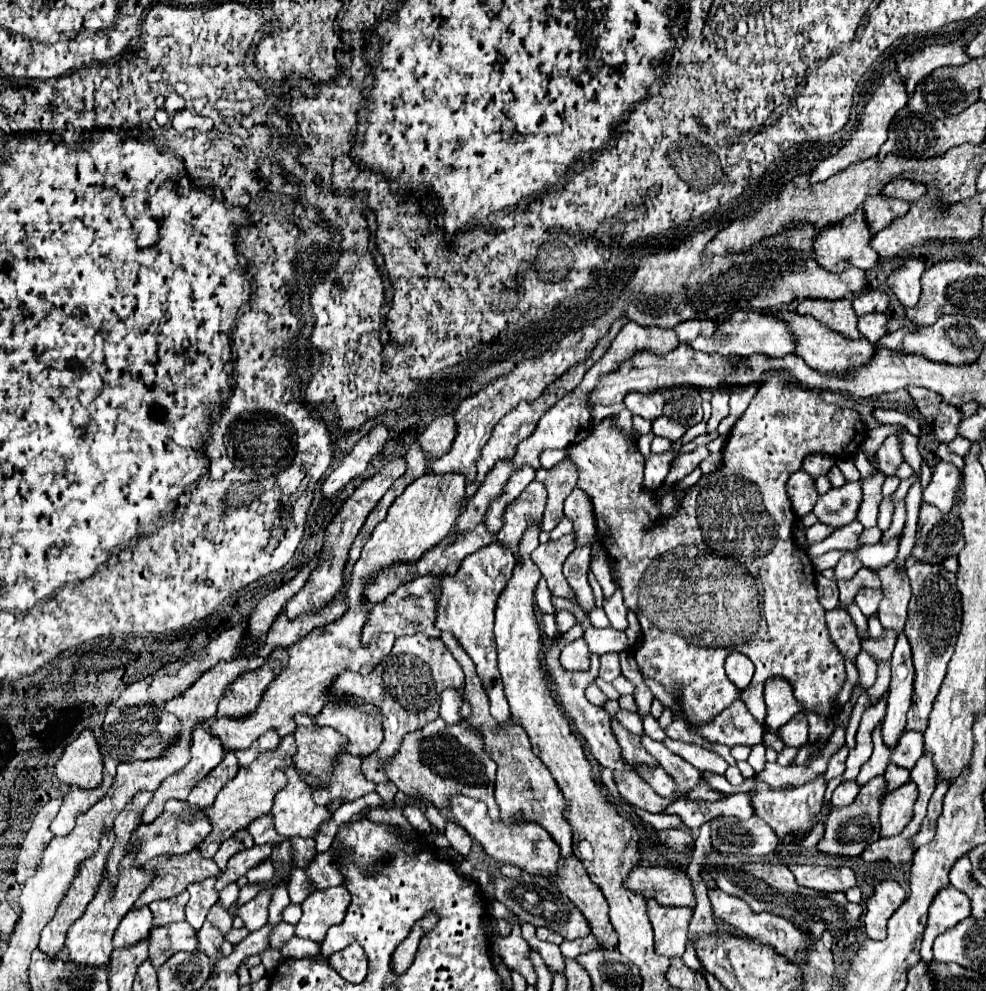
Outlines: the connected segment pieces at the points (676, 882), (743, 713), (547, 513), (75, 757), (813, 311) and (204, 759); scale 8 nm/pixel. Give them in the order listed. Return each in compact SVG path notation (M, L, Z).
M634 868L624 888L642 894L646 900L654 898L662 906L696 906L692 882L678 868Z
M736 700L720 716L716 716L716 720L696 730L704 738L712 742L718 740L720 744L726 744L730 748L736 744L754 746L754 744L762 744L764 740L764 724L756 722L756 718L750 714L750 710L742 700Z
M564 458L552 468L540 468L536 480L544 482L548 488L548 502L542 516L542 530L552 532L556 524L564 518L564 500L576 488L578 468L570 458Z
M92 730L80 732L80 736L66 746L66 752L56 764L56 776L80 788L96 788L102 782L102 770L102 754Z
M806 298L798 304L796 310L800 316L814 316L820 324L826 324L828 328L848 336L848 338L860 338L860 332L856 330L856 314L852 308L852 302L848 298L842 300L812 300Z
M198 724L194 728L190 750L192 750L192 760L182 770L168 776L164 784L160 784L160 788L154 792L152 802L144 808L140 816L142 824L150 824L152 820L156 820L156 816L160 816L160 812L164 810L166 800L170 798L186 800L190 790L224 760L224 748L220 748L220 740L210 736L208 726L204 724Z

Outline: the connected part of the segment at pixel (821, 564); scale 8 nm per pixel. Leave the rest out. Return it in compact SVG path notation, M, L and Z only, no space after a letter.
M832 550L832 552L824 554L824 556L814 558L814 566L816 566L818 572L822 572L822 570L826 570L826 568L834 568L834 564L840 560L840 556L842 556L842 554L840 554L838 550Z

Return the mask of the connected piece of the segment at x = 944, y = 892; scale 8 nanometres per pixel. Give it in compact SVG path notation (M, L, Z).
M948 884L946 888L942 888L936 898L932 900L930 906L930 918L928 918L928 928L924 932L924 942L922 942L922 950L920 956L924 962L932 962L932 942L936 936L940 936L942 932L946 932L948 928L954 928L960 920L970 916L970 904L968 904L968 896L964 896L960 890L952 888L952 884Z

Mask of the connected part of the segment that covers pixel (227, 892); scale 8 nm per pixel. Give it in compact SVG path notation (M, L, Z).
M234 882L228 884L228 886L220 892L220 902L222 902L226 908L228 908L236 898L238 898L238 886L236 886Z

